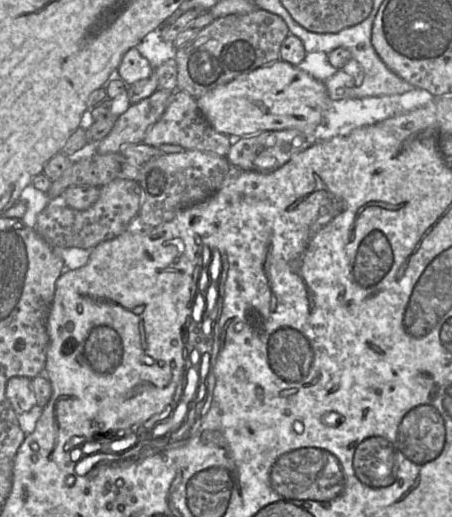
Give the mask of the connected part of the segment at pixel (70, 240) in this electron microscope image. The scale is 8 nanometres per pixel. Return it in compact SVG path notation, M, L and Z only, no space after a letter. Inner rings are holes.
M116 179L100 187L98 200L86 210L59 207L49 203L36 219L36 232L54 248L93 249L127 231L129 223L139 214L141 188L137 181Z

